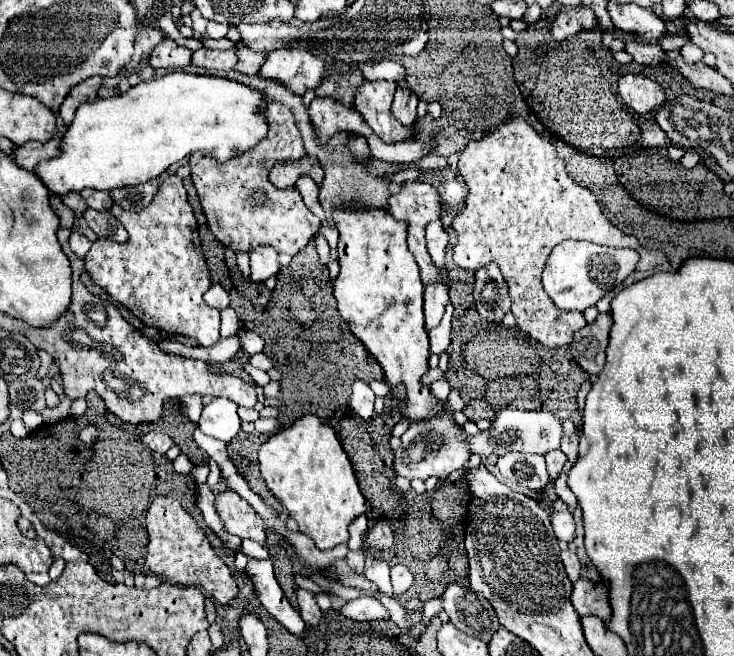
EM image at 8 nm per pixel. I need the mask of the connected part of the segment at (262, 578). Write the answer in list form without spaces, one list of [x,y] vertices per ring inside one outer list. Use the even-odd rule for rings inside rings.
[[[249,558],[245,572],[251,578],[255,592],[259,596],[261,604],[269,610],[269,614],[275,616],[291,634],[301,636],[305,630],[305,622],[303,622],[301,614],[283,596],[283,590],[279,588],[279,584],[273,576],[271,558],[265,558],[265,560]]]

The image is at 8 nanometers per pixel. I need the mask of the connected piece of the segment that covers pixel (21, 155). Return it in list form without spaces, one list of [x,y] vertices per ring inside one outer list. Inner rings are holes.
[[[61,136],[53,138],[51,142],[25,142],[15,152],[15,162],[27,170],[35,170],[35,166],[43,160],[51,160],[61,154]]]

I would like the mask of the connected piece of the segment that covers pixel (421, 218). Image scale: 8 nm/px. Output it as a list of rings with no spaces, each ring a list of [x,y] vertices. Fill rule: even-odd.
[[[403,182],[401,184],[401,190],[397,194],[393,194],[389,198],[389,202],[385,204],[385,210],[387,214],[395,216],[395,220],[403,220],[409,224],[407,232],[407,242],[409,242],[409,250],[411,254],[415,256],[419,268],[421,268],[421,282],[423,286],[431,286],[431,284],[441,284],[445,288],[449,288],[449,278],[447,278],[447,270],[441,270],[433,264],[431,260],[431,254],[427,250],[427,242],[425,242],[425,226],[433,220],[439,220],[439,214],[441,214],[441,202],[439,202],[439,192],[431,186],[431,184],[425,184],[425,182]]]

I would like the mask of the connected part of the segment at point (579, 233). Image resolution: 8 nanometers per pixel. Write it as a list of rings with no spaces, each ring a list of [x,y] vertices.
[[[511,118],[505,126],[499,126],[491,134],[485,134],[481,140],[471,140],[465,150],[461,152],[459,160],[459,174],[465,178],[469,186],[469,194],[465,200],[463,212],[453,220],[453,228],[457,230],[457,246],[453,248],[453,262],[463,270],[479,270],[479,266],[487,266],[487,262],[497,262],[501,266],[503,278],[508,286],[511,300],[511,312],[517,320],[519,330],[527,332],[533,340],[543,346],[559,348],[567,346],[573,340],[573,334],[581,330],[587,322],[583,312],[563,312],[559,310],[553,300],[545,294],[541,284],[541,272],[551,250],[563,240],[589,240],[603,246],[619,246],[619,248],[635,248],[641,256],[637,270],[651,270],[665,262],[667,258],[659,250],[643,248],[637,236],[621,232],[613,226],[607,216],[601,212],[601,206],[591,194],[591,190],[583,190],[583,186],[571,182],[563,166],[563,158],[559,158],[559,138],[555,138],[547,128],[545,136],[539,134],[531,124],[523,118]]]

